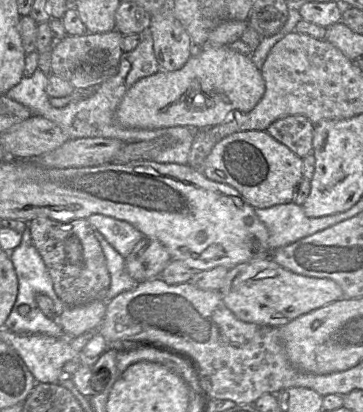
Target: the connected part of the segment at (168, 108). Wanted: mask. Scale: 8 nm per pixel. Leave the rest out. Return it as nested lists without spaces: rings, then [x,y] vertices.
[[[206,42],[200,47],[194,46],[193,53],[181,69],[159,70],[135,82],[118,105],[116,119],[125,128],[155,129],[186,126],[192,129],[207,129],[225,122],[235,112],[250,112],[261,100],[264,92],[265,83],[261,72],[249,56],[230,49],[228,45]]]

